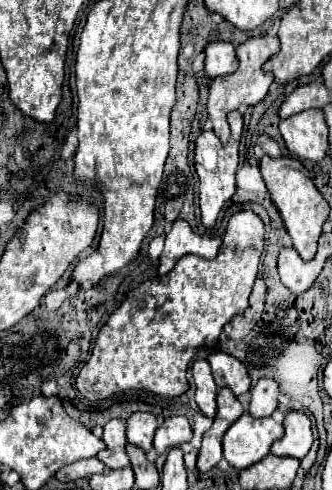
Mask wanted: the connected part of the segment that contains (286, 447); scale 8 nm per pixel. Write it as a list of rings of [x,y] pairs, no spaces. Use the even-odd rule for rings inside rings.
[[[290,411],[284,419],[284,437],[272,445],[272,453],[278,457],[302,459],[314,441],[312,421],[304,411]]]

